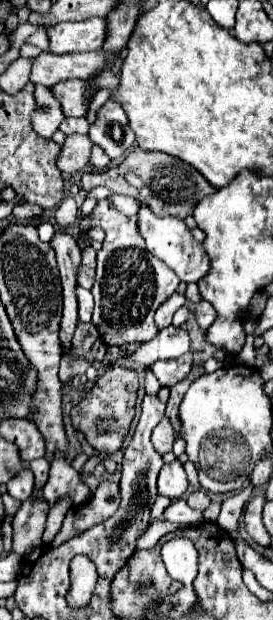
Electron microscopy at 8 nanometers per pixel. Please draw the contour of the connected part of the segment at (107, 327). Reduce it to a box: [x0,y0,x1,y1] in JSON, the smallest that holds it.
[79,200,179,346]

